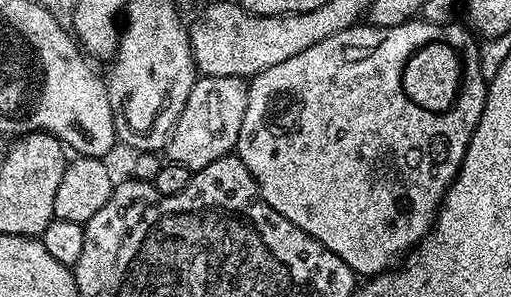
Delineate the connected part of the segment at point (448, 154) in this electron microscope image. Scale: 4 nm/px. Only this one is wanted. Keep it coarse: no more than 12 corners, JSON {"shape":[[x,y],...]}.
{"shape":[[359,23],[248,81],[236,156],[366,279],[434,228],[488,79]]}

